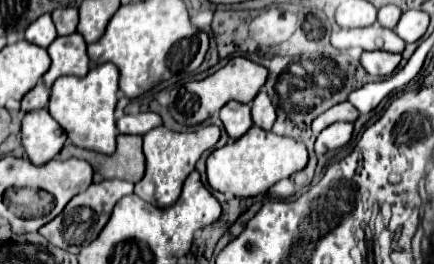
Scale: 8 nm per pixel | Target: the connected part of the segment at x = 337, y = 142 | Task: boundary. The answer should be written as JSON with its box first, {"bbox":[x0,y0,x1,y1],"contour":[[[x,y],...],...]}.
{"bbox":[315,122,353,156],"contour":[[[335,122],[327,126],[315,140],[315,154],[321,156],[329,150],[341,148],[351,140],[353,134],[353,122]]]}

